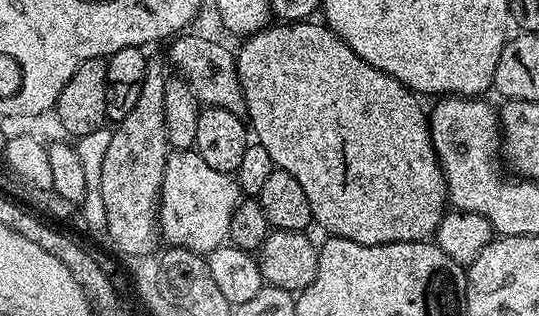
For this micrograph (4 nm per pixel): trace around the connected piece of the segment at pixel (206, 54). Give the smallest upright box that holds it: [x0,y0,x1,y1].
[166,33,246,116]

